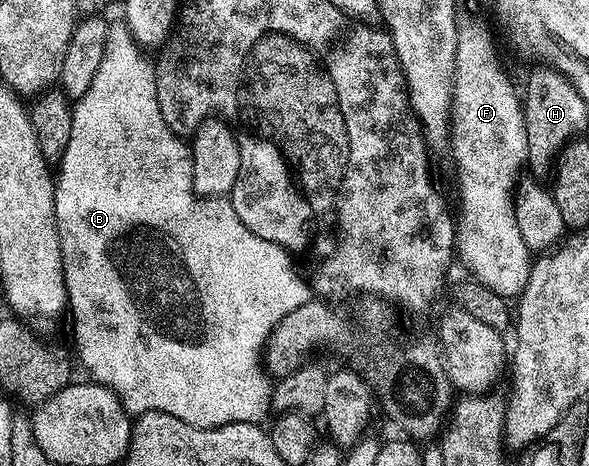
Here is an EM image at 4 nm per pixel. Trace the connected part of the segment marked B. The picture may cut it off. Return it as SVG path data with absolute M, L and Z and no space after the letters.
M115 22L109 23L108 37L106 38L106 54L102 54L102 62L98 66L98 74L94 74L94 82L90 86L90 90L86 90L86 94L82 94L82 98L75 101L72 110L72 125L70 126L70 146L66 146L66 154L62 154L62 158L58 162L58 171L54 176L56 186L56 193L54 194L54 214L56 215L56 225L58 226L58 234L60 235L64 289L68 295L66 308L69 313L72 311L72 336L76 339L77 348L75 348L75 351L78 353L79 363L81 360L84 363L85 370L92 375L89 377L95 383L105 384L106 387L112 389L124 401L124 409L133 418L146 414L147 412L161 412L162 414L174 414L174 418L182 418L182 422L186 422L190 426L198 426L199 428L221 428L234 422L260 424L263 421L263 416L267 412L270 412L272 408L272 390L274 387L273 381L265 375L260 365L264 343L268 341L268 335L274 330L274 326L278 326L278 322L282 322L282 318L286 318L286 314L290 314L290 310L298 310L298 306L309 303L310 296L308 294L310 295L310 284L305 277L303 280L292 269L292 261L294 260L288 250L280 245L276 245L274 242L262 241L256 237L236 217L234 211L229 210L227 207L225 207L226 209L220 208L217 212L207 212L206 209L200 208L201 201L198 199L195 190L192 189L192 153L189 147L179 137L169 131L162 120L162 113L158 106L158 98L155 97L155 74L153 67L151 65L146 66L136 51L138 51L138 48L135 40L128 33L128 25L123 22L117 22L117 24Z

